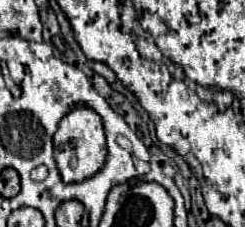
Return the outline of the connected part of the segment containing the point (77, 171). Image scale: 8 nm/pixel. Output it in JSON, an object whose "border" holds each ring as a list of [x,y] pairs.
{"border":[[[85,106],[73,108],[71,114],[67,114],[59,122],[59,130],[53,136],[53,146],[55,146],[55,162],[57,162],[61,180],[65,184],[83,182],[95,176],[105,166],[105,158],[107,158],[107,142],[105,142],[101,116]]]}

